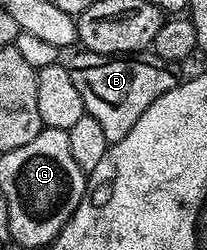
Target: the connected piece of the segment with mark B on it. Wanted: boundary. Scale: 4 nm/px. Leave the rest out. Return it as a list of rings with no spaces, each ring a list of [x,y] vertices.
[[[80,51],[67,61],[71,71],[71,79],[83,95],[83,103],[88,116],[99,119],[103,131],[109,142],[123,139],[139,115],[159,99],[159,95],[167,95],[182,80],[178,66],[174,62],[163,59],[151,51],[142,51],[138,54],[127,53],[112,57],[102,53]]]

